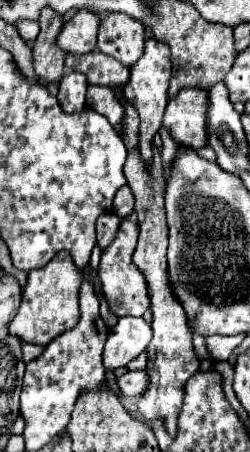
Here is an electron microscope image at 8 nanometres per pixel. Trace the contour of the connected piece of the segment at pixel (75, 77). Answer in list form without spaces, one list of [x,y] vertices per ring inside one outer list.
[[[66,73],[58,85],[58,101],[66,113],[76,113],[86,107],[86,77],[82,73]]]

